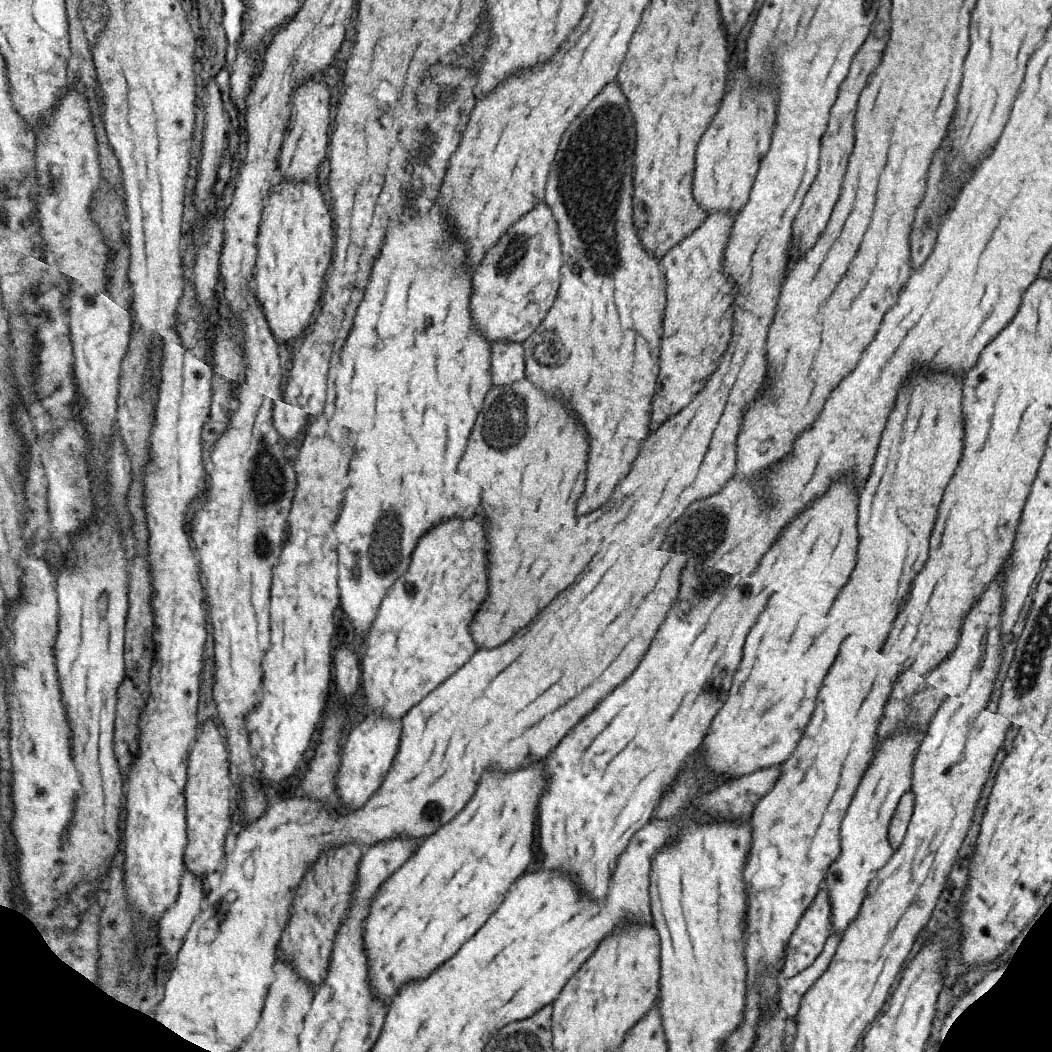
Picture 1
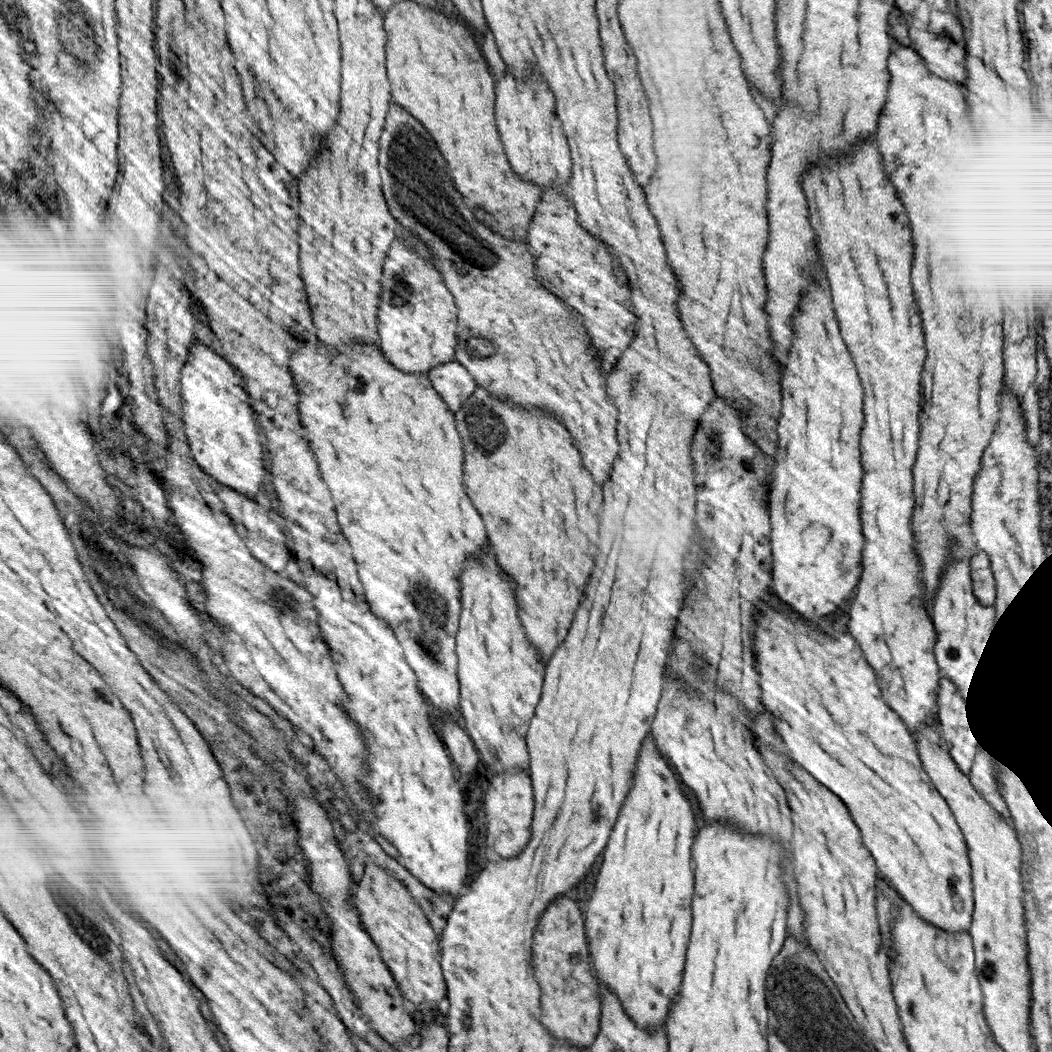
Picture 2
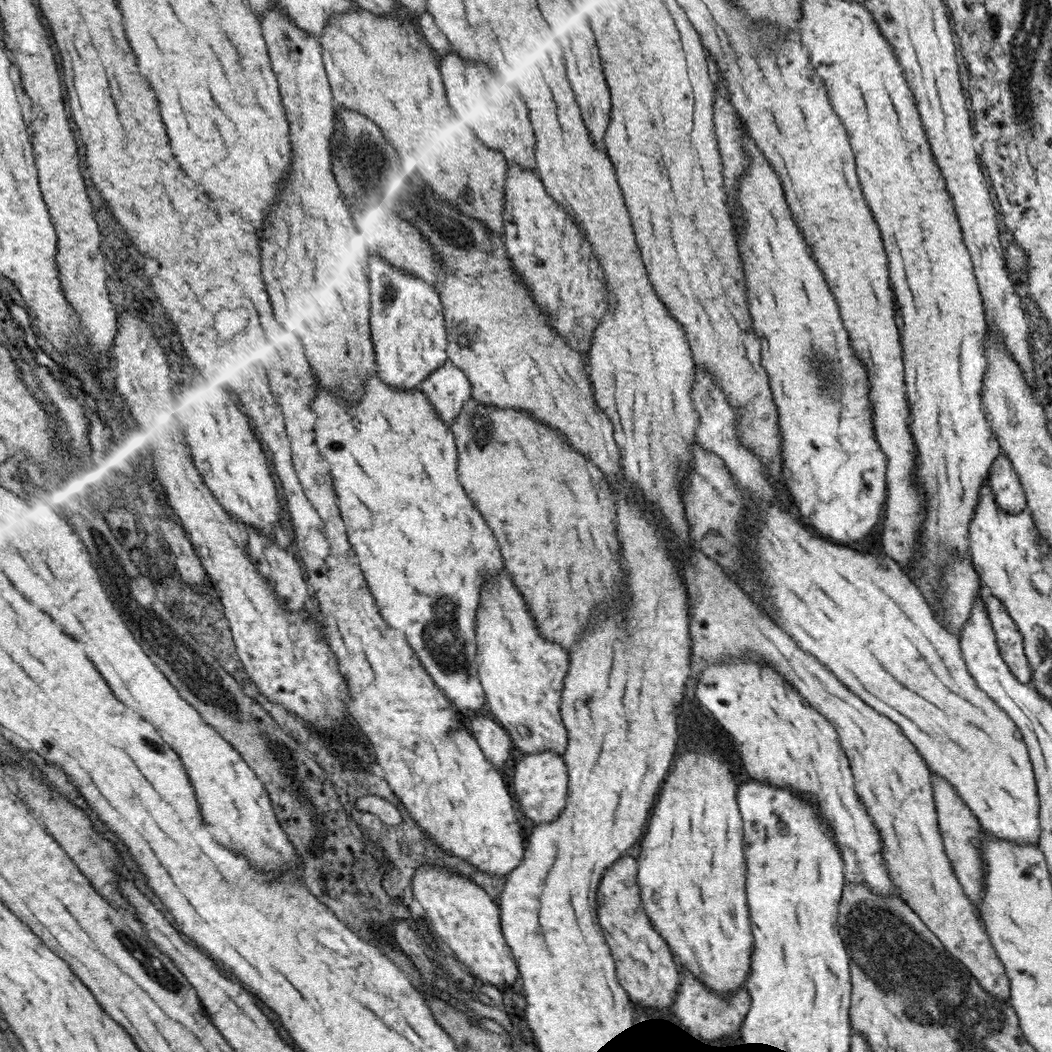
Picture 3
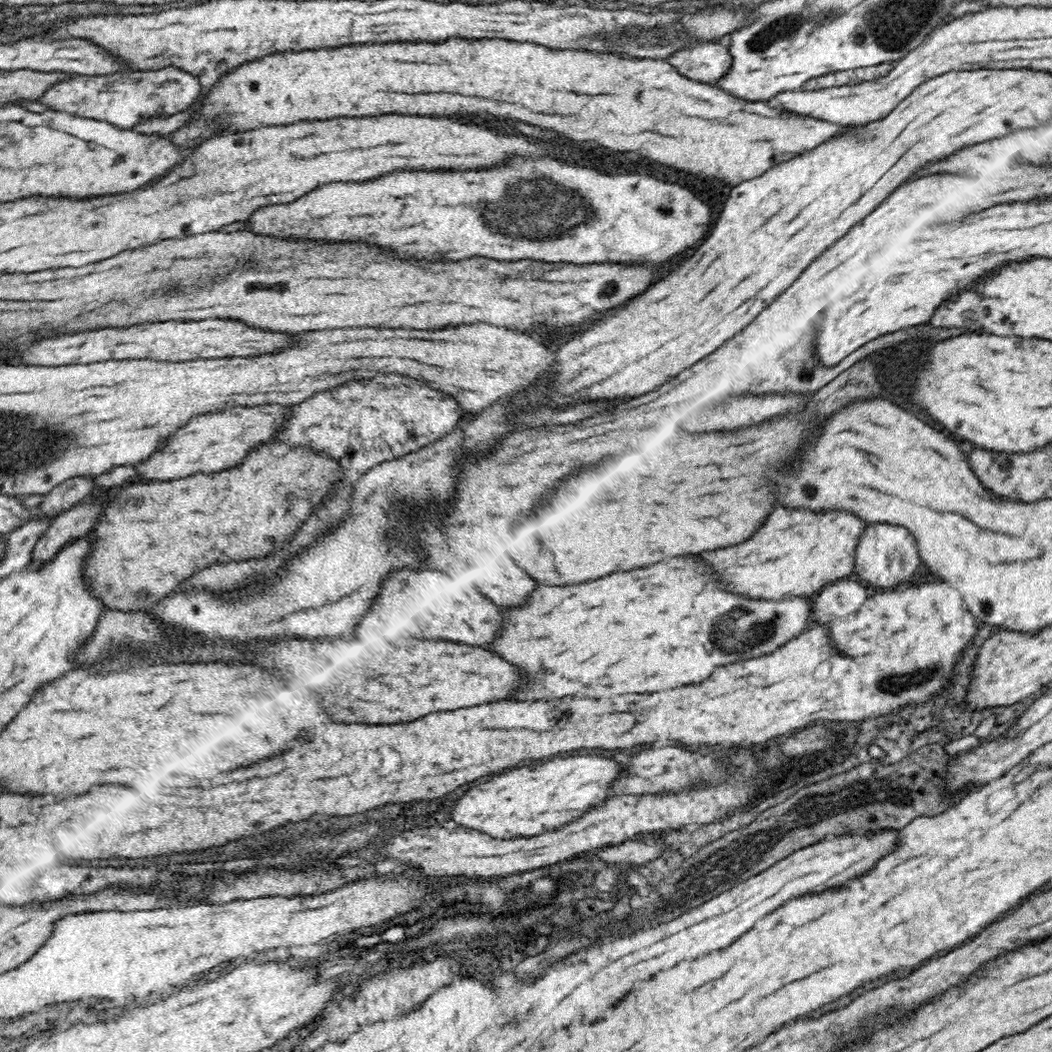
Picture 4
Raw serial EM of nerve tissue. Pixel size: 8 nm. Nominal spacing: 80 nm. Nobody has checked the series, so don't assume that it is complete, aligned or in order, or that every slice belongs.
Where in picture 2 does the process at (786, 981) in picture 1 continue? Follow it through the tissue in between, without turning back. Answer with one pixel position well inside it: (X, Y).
(981, 777)

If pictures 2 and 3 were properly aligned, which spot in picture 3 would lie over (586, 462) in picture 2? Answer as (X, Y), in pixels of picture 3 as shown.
(579, 437)

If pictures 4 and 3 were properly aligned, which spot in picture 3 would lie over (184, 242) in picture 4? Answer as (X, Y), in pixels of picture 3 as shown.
(689, 37)

